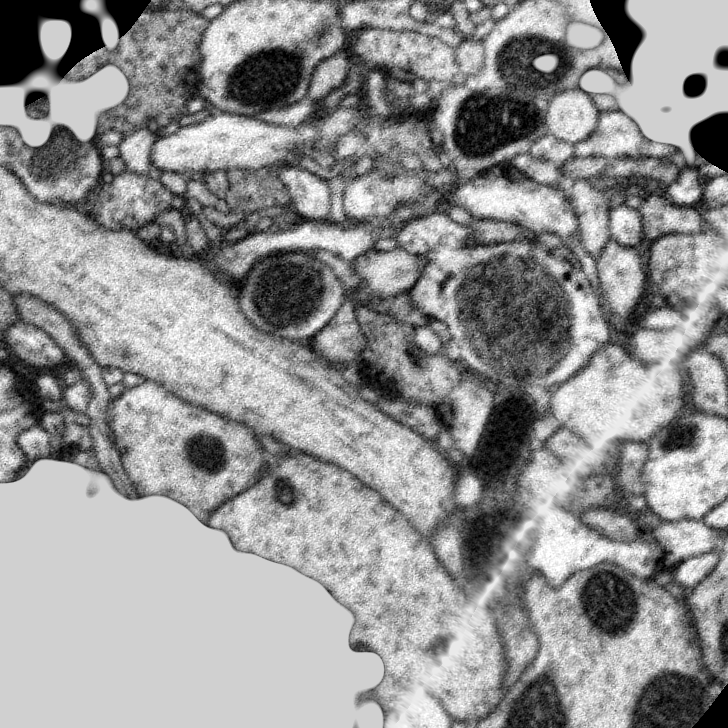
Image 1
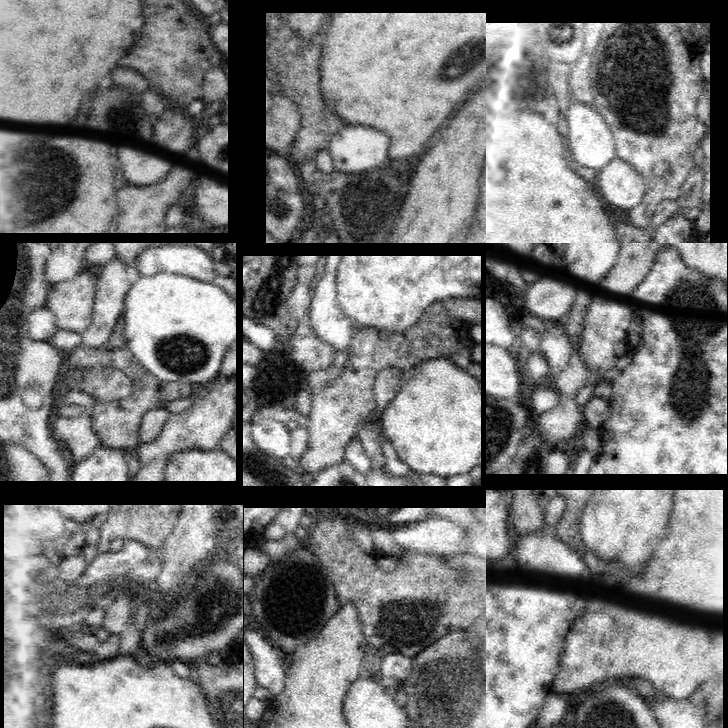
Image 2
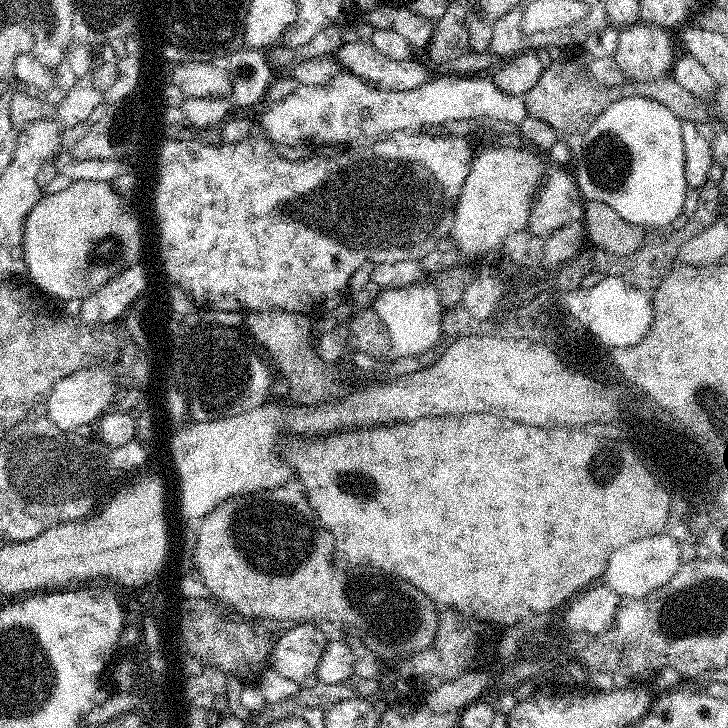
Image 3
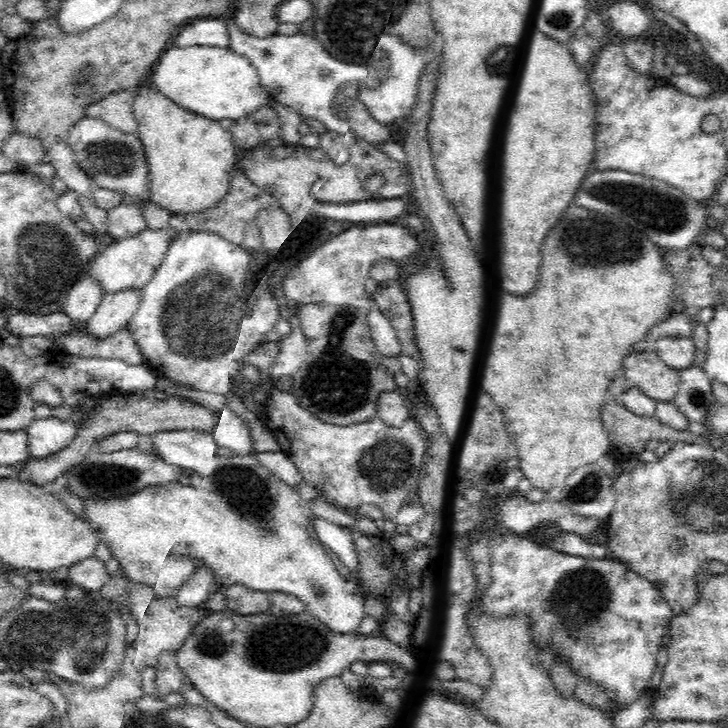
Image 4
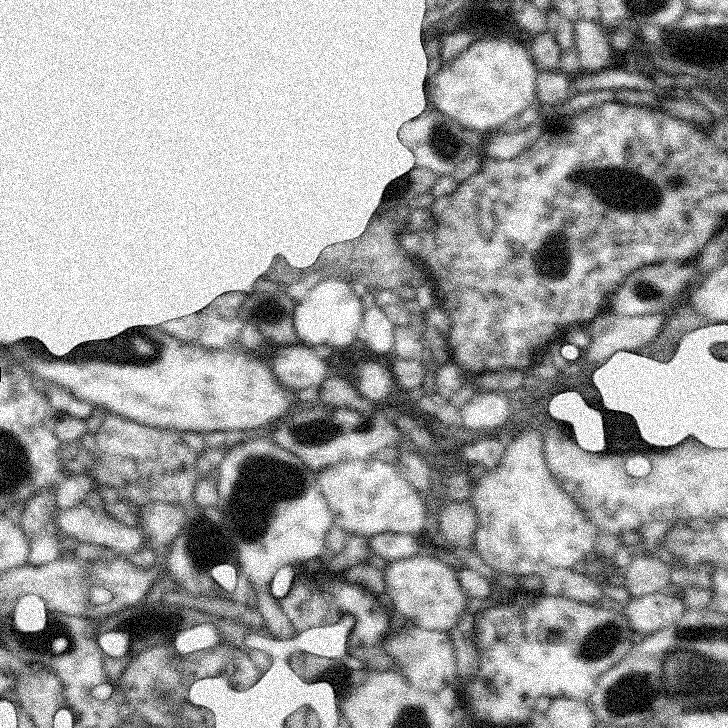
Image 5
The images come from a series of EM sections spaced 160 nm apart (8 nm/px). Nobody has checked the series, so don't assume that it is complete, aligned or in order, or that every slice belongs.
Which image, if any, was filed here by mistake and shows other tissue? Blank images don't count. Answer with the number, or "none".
5

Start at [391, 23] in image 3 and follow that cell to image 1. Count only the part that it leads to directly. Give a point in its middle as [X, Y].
[660, 217]

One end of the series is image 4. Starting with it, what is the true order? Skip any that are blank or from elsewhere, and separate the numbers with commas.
4, 1, 3, 2

